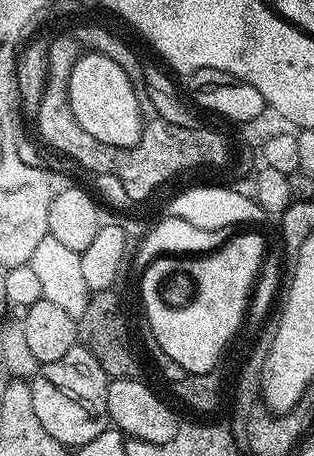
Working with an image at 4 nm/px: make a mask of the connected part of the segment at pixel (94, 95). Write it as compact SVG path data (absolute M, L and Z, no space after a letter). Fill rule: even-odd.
M81 54L69 77L68 95L73 113L85 133L91 133L105 145L114 147L135 147L139 144L143 135L142 111L125 69L109 57Z

